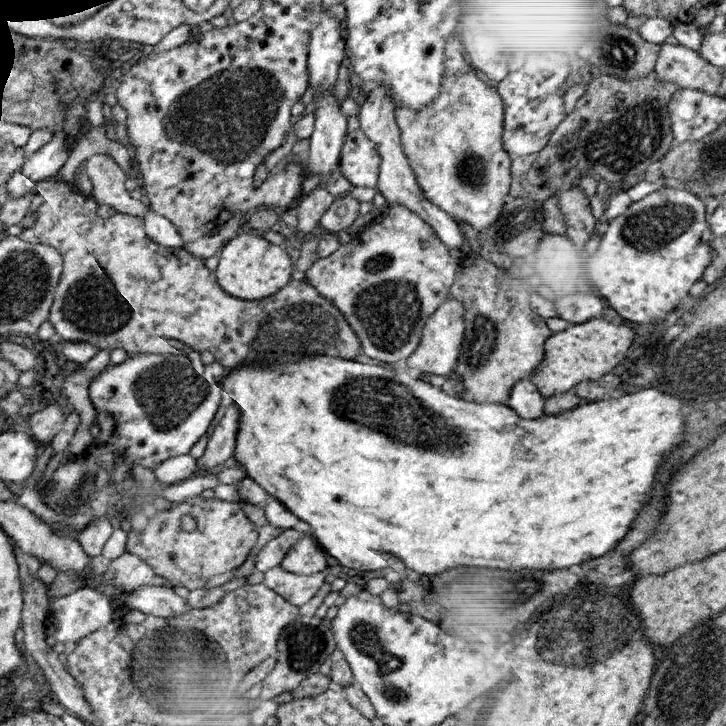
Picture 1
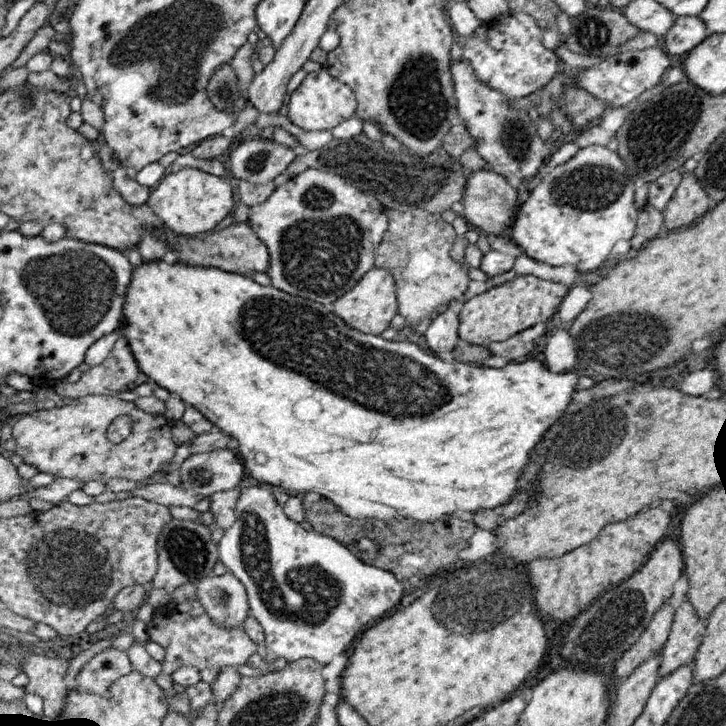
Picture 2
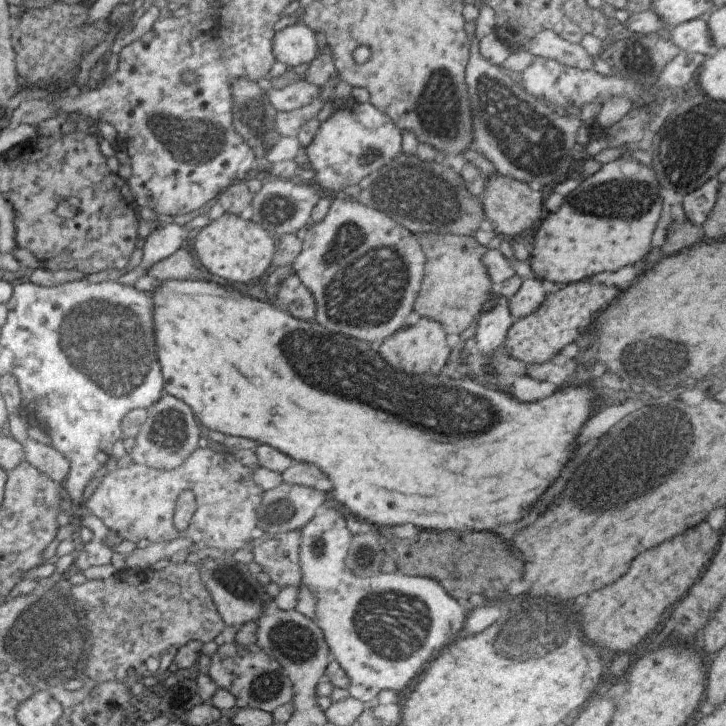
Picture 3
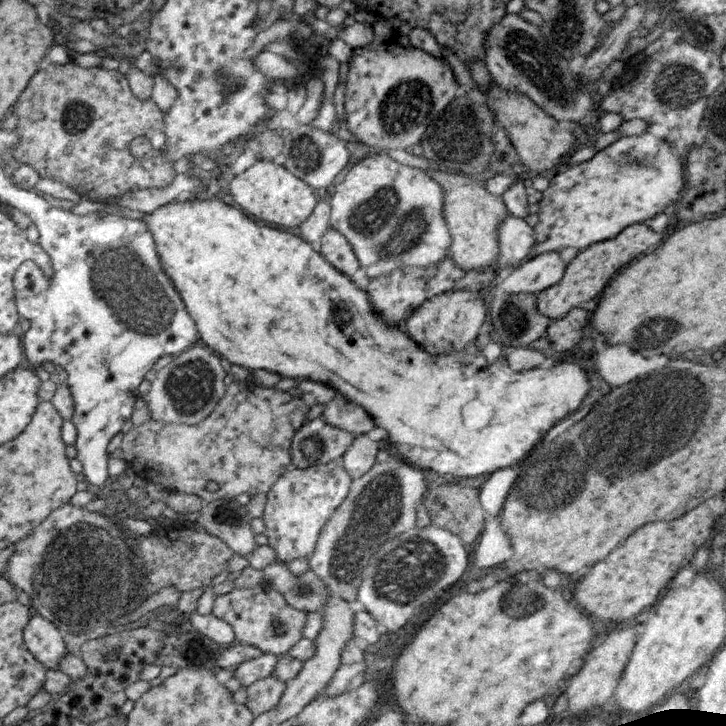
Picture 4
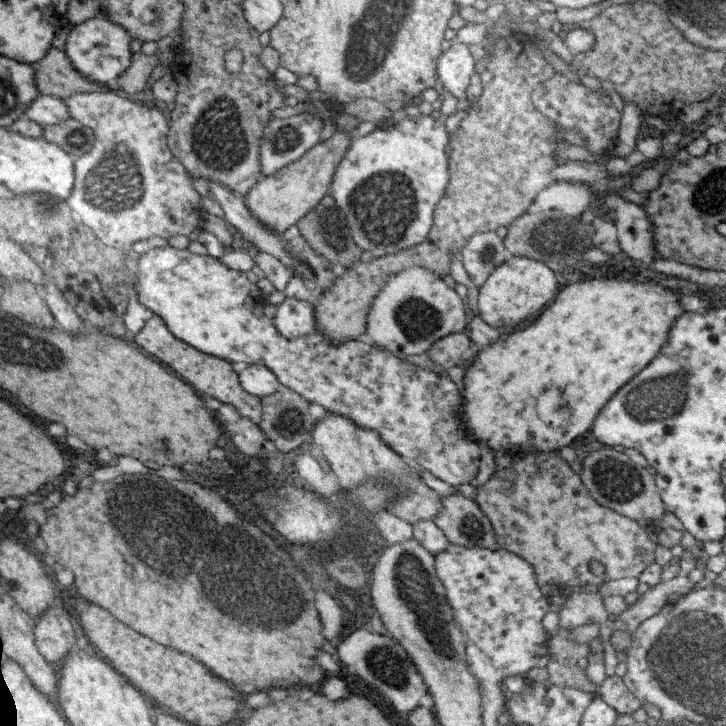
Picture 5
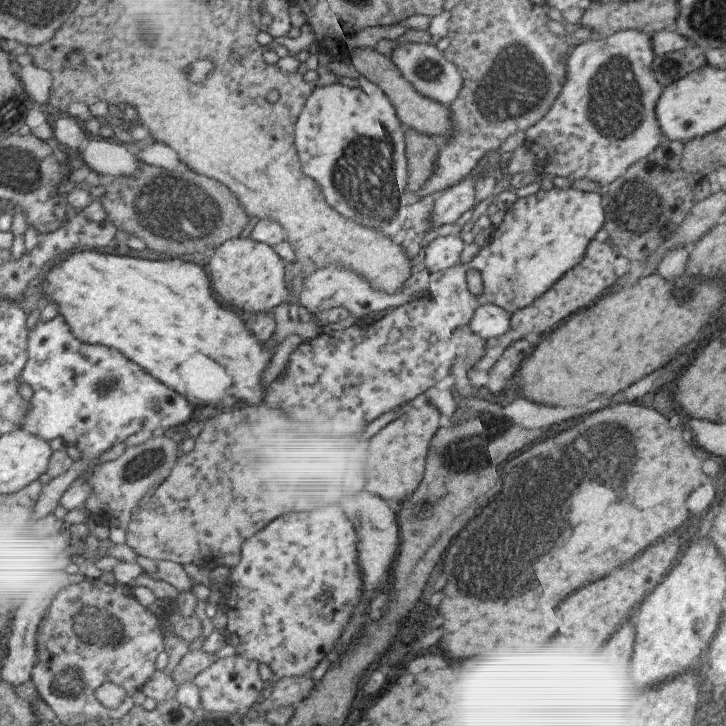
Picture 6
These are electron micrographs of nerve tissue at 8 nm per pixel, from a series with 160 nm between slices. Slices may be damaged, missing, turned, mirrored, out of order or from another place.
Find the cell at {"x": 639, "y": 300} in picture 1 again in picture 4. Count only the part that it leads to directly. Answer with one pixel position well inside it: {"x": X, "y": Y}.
{"x": 630, "y": 181}

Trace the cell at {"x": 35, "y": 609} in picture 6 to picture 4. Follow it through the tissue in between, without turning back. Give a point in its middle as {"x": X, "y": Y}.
{"x": 45, "y": 642}

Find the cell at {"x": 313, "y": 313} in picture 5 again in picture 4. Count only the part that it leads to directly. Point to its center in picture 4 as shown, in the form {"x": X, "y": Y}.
{"x": 515, "y": 239}

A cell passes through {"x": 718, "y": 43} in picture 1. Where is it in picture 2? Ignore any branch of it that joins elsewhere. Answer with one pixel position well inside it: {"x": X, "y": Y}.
{"x": 646, "y": 13}

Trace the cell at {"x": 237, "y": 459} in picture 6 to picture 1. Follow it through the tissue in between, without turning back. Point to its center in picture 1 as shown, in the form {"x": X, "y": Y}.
{"x": 224, "y": 537}

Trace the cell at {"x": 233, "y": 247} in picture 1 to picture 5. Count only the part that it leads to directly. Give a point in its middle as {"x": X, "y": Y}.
{"x": 519, "y": 287}

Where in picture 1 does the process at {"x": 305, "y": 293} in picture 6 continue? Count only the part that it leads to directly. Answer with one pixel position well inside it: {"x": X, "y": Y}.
{"x": 386, "y": 282}

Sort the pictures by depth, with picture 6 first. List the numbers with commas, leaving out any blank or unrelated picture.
6, 5, 4, 3, 2, 1

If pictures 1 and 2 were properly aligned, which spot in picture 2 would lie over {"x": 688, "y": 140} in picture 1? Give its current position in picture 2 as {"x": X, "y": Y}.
{"x": 640, "y": 108}

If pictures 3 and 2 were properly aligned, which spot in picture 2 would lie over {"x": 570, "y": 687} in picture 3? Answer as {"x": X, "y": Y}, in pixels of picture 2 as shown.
{"x": 491, "y": 669}

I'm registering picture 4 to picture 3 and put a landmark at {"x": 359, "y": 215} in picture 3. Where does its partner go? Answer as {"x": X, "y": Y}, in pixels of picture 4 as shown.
{"x": 394, "y": 163}

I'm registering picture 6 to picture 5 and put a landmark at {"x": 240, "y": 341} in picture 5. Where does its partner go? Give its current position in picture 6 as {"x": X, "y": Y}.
{"x": 515, "y": 278}

